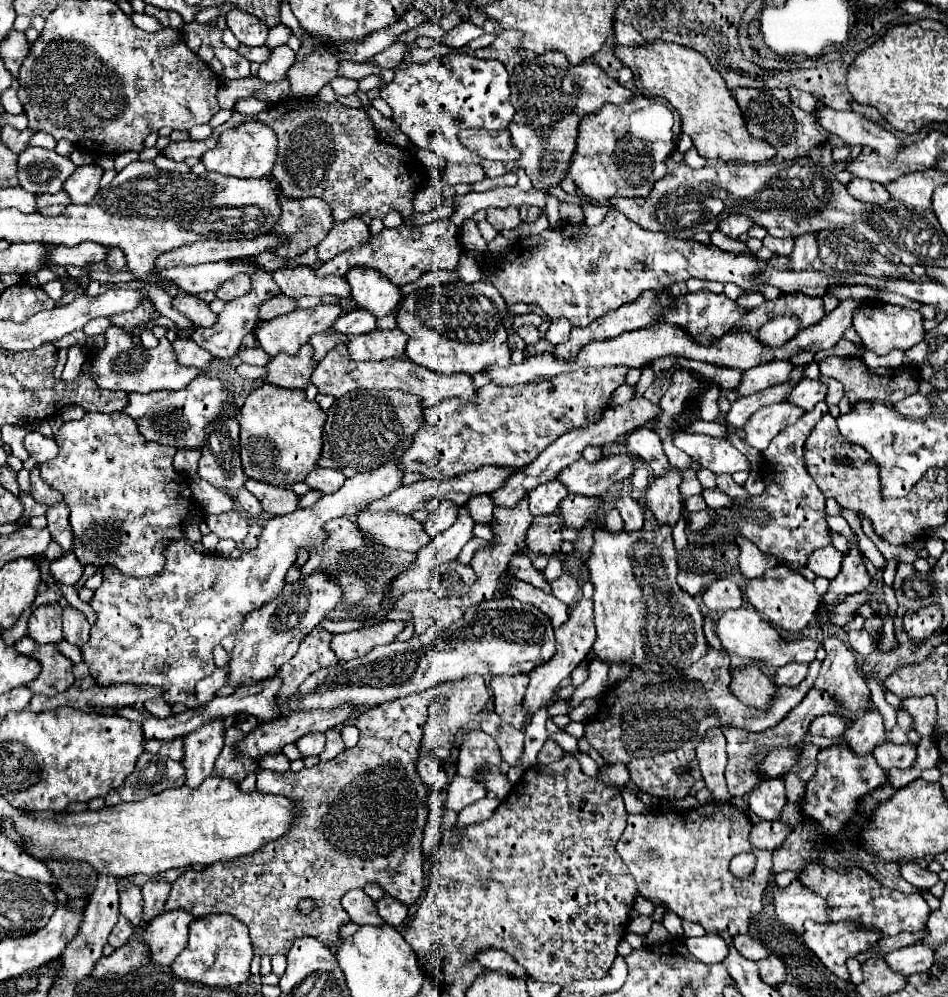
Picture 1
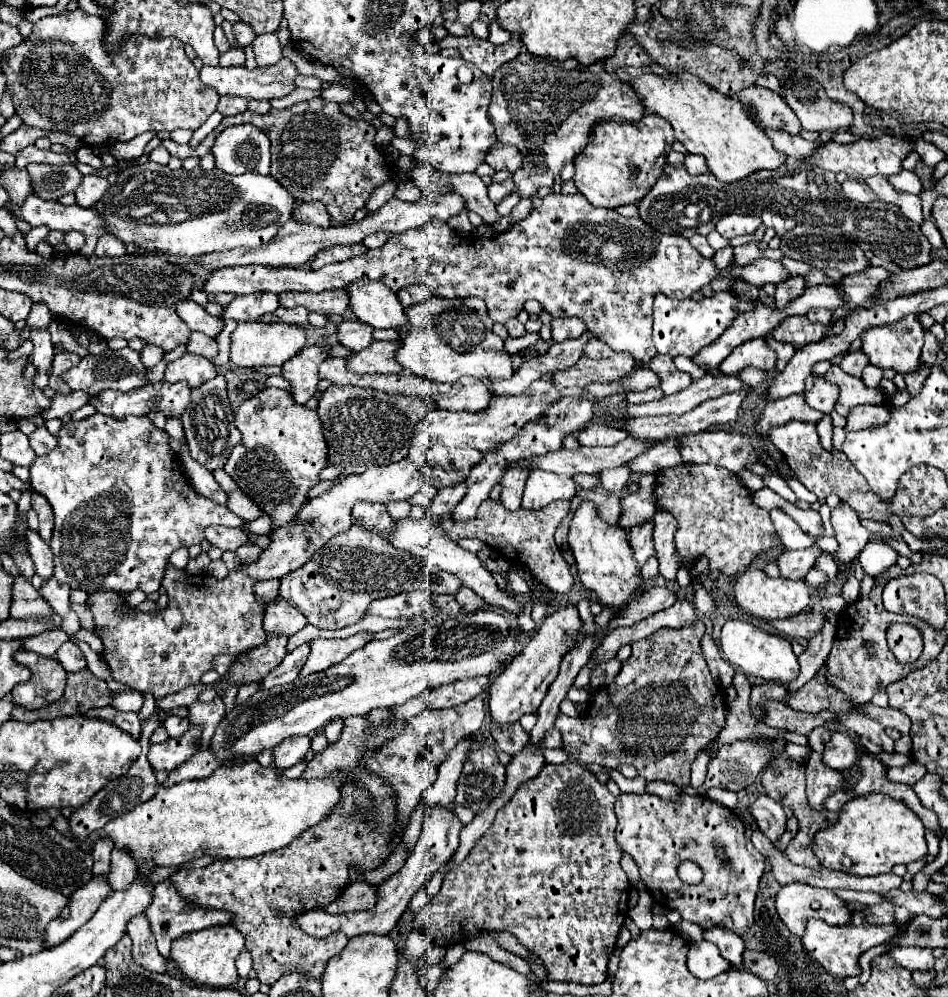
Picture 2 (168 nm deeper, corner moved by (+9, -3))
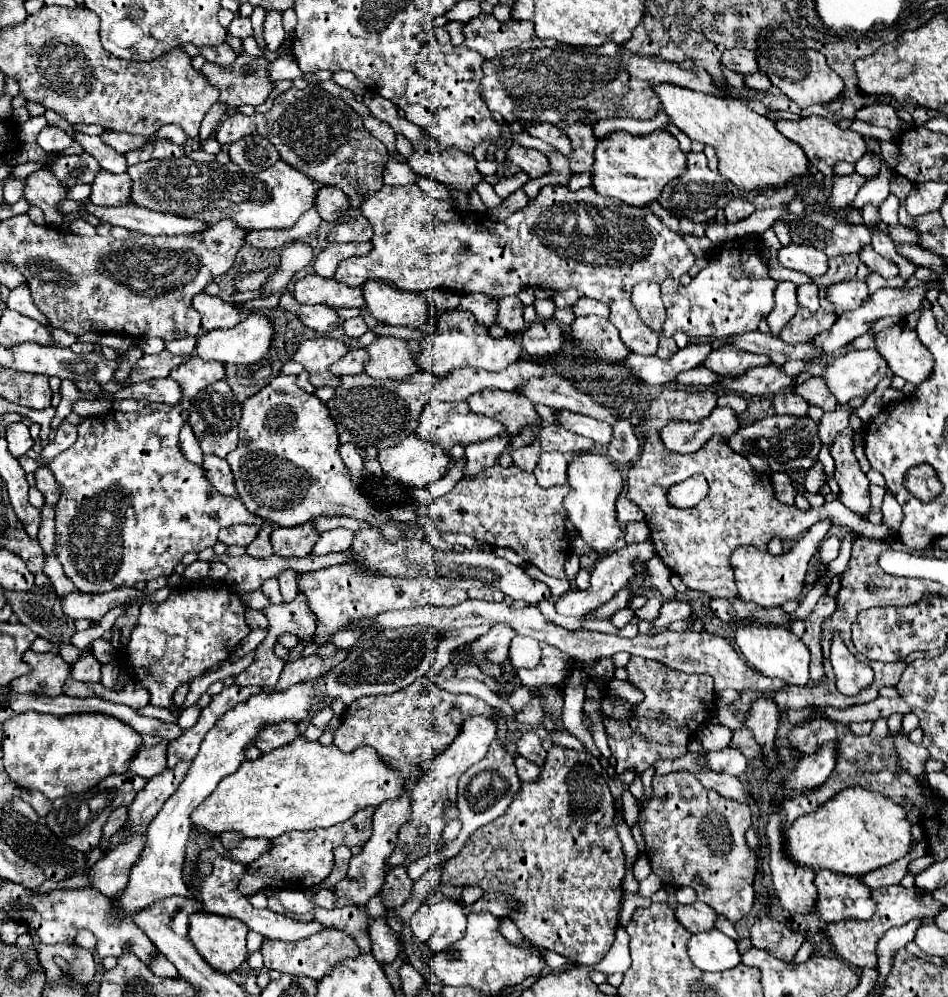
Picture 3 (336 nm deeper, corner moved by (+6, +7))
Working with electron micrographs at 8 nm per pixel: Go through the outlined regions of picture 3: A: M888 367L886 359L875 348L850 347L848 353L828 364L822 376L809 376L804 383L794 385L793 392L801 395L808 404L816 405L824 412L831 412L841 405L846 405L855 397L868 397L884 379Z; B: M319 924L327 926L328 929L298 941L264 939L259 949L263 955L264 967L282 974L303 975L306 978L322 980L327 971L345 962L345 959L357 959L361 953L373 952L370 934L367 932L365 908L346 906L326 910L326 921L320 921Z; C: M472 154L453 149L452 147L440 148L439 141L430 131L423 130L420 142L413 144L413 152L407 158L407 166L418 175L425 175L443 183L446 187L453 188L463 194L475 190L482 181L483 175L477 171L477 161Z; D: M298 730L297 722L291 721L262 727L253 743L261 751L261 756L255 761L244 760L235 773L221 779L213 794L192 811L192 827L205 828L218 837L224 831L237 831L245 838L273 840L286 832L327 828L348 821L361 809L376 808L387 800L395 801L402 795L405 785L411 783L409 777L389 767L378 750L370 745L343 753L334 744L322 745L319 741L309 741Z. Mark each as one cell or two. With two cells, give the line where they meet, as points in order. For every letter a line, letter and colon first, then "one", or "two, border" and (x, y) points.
A: two, border (823, 376), (829, 391), (836, 398), (838, 406)
B: two, border (328, 929), (338, 929), (346, 933), (361, 952)
C: one
D: two, border (300, 736), (296, 736), (291, 741), (261, 754)

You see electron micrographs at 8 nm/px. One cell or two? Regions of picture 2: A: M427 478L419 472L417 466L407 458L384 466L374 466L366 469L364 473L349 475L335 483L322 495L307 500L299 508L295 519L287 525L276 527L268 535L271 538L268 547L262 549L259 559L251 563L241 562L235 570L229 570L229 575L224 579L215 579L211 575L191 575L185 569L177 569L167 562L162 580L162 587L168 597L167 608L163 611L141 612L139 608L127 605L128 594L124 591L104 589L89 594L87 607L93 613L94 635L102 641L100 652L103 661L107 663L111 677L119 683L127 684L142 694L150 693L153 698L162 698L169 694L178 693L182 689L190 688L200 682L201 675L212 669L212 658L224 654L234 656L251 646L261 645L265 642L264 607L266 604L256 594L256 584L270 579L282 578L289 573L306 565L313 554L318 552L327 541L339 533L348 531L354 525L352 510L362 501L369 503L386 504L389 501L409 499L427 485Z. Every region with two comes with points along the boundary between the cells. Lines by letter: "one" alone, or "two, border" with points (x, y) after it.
A: one

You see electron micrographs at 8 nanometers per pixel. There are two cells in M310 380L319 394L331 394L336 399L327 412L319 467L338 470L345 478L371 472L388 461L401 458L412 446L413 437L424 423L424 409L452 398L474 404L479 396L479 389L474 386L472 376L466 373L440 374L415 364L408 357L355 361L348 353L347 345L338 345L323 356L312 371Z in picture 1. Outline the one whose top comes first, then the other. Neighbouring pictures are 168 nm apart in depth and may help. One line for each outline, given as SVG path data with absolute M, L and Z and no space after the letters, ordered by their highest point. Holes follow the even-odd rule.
M338 345L323 356L312 371L310 380L319 394L331 394L335 399L358 389L374 389L374 391L396 389L422 398L425 409L452 398L474 404L477 403L477 396L479 396L479 389L474 386L472 376L466 373L440 374L415 364L408 357L387 358L381 361L355 361L348 353L347 345Z
M358 389L347 392L336 399L327 412L319 467L338 470L344 474L345 478L349 478L358 473L379 469L379 466L388 461L397 461L410 449L413 437L422 427L424 409L422 398L405 394L396 389L385 389L384 391Z

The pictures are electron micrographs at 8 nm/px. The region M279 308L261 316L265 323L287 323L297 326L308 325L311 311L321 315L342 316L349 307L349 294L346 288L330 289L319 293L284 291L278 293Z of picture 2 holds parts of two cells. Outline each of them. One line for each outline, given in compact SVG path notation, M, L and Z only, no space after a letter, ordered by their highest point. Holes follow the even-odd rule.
M346 288L330 289L319 293L284 291L278 293L280 306L285 308L303 307L321 315L342 316L349 307L349 294Z
M279 306L275 311L261 316L260 320L265 323L287 323L297 326L308 325L308 309L301 306L285 308Z

